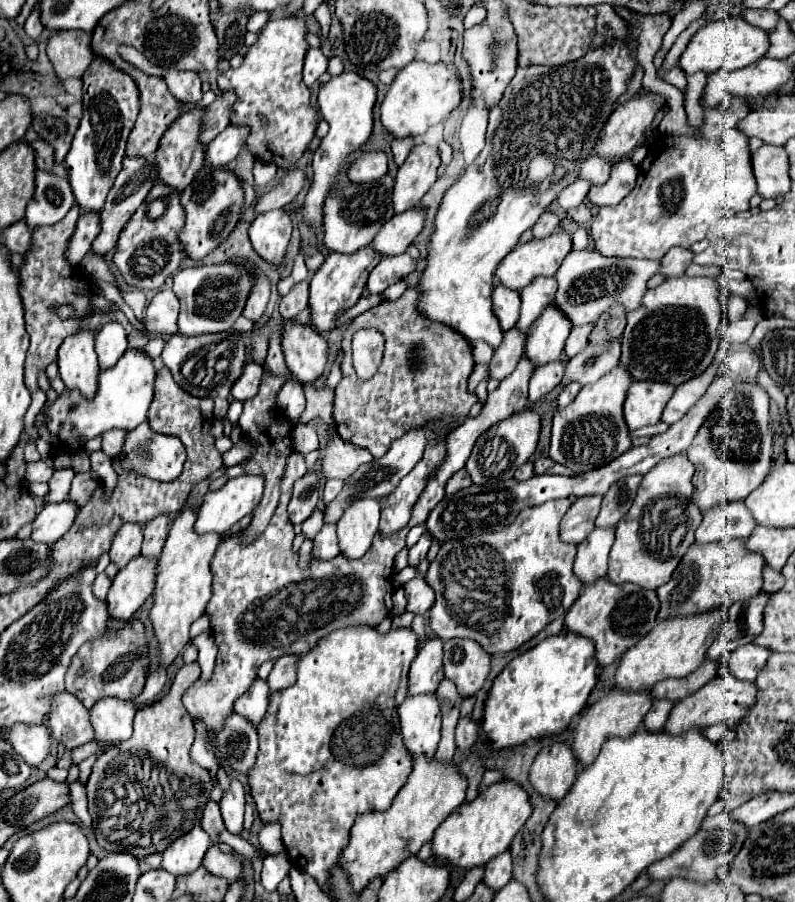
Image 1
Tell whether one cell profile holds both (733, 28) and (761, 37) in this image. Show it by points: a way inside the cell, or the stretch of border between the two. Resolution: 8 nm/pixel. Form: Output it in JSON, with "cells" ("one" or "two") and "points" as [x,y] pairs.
{"cells":"one","points":[[740,32],[749,32]]}

